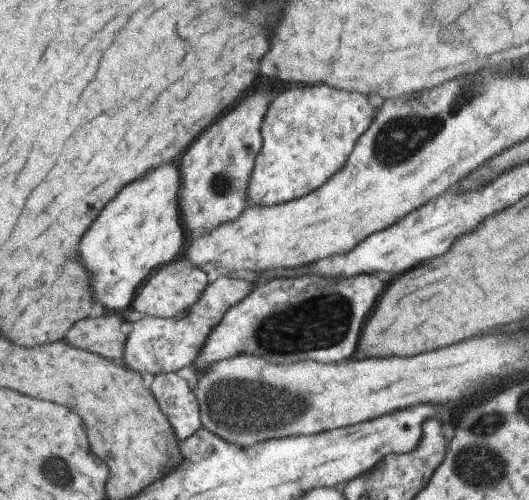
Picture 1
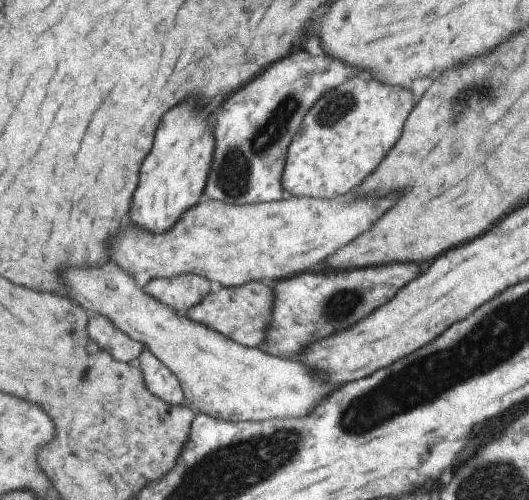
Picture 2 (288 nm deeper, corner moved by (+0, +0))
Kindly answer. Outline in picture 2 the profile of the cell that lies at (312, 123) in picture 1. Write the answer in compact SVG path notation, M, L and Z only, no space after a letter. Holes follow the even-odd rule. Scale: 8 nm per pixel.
M361 76L347 80L345 84L341 84L341 88L335 88L333 92L325 94L305 118L301 132L297 134L297 138L289 148L289 158L283 174L285 190L295 196L313 196L313 198L345 196L381 168L381 164L387 160L387 156L401 140L409 116L413 116L415 108L417 104L413 104L411 90L387 86L373 78L365 80Z

